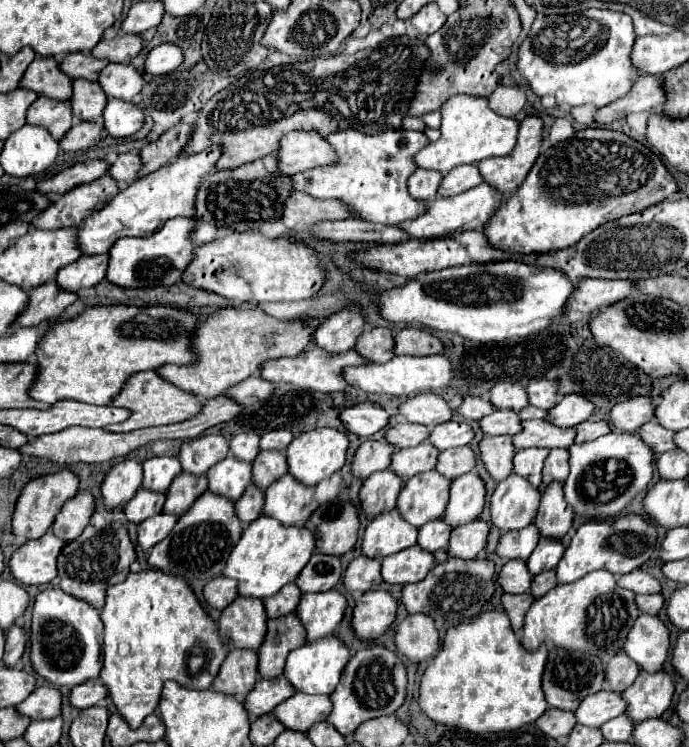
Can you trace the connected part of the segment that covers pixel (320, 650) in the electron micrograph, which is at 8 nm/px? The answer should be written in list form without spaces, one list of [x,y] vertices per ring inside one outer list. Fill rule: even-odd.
[[[327,635],[323,639],[317,639],[313,643],[305,643],[303,647],[293,649],[287,657],[283,675],[285,679],[289,679],[295,691],[309,693],[309,695],[329,695],[339,683],[341,671],[347,665],[347,661],[349,661],[349,649],[335,635]]]

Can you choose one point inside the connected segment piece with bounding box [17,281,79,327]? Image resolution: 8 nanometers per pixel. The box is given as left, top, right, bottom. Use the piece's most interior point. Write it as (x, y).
(48, 301)

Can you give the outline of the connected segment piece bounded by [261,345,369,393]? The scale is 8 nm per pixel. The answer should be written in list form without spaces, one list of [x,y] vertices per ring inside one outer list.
[[[311,345],[305,353],[297,355],[297,357],[281,357],[281,359],[273,359],[267,361],[261,367],[261,375],[267,381],[273,383],[291,383],[297,385],[301,389],[313,389],[313,391],[321,391],[321,393],[333,393],[333,391],[345,391],[351,385],[345,385],[345,377],[341,377],[341,369],[347,369],[349,365],[367,365],[369,361],[365,361],[365,357],[361,357],[355,349],[345,351],[345,353],[337,353],[337,357],[333,357],[333,353],[321,353],[321,349],[317,349],[315,345]]]

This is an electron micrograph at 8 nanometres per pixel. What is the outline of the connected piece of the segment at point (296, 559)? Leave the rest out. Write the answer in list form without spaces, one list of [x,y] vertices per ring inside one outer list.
[[[261,515],[243,529],[241,539],[233,547],[233,553],[223,569],[223,577],[237,581],[239,597],[267,599],[283,585],[295,581],[299,571],[307,565],[313,549],[313,533],[309,533],[309,529],[283,527],[277,519]]]

